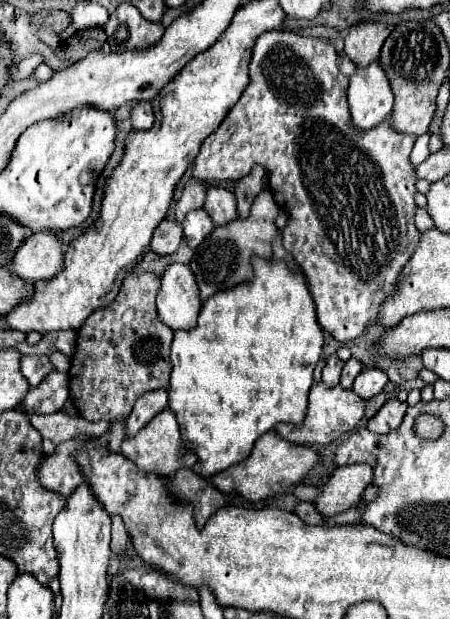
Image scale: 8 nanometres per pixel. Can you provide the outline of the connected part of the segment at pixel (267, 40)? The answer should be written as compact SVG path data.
M266 31L256 39L254 51L252 51L252 59L248 65L248 73L250 73L250 83L244 89L242 97L238 99L238 103L230 109L230 113L226 115L226 119L222 121L222 125L218 127L218 131L214 131L210 137L206 137L206 141L200 147L200 153L196 157L194 163L194 177L214 183L214 181L238 181L242 177L246 177L252 169L254 163L260 163L268 169L269 187L272 187L274 199L276 203L290 215L290 223L286 225L286 229L282 231L282 245L288 253L292 253L292 257L298 261L298 265L304 269L304 275L308 277L308 285L310 285L310 293L314 297L316 303L316 311L318 311L318 321L320 325L334 337L340 341L350 341L356 339L370 321L376 319L378 309L382 305L382 301L396 291L396 281L398 281L398 273L404 267L404 263L412 257L414 247L418 243L418 229L414 227L414 169L410 165L410 151L412 145L416 141L414 135L404 135L404 133L396 133L390 127L390 119L382 121L382 125L370 129L370 131L358 131L352 121L350 121L350 111L346 105L346 77L338 71L338 55L334 51L334 47L326 41L326 39L314 39L314 37L304 37L292 31Z

